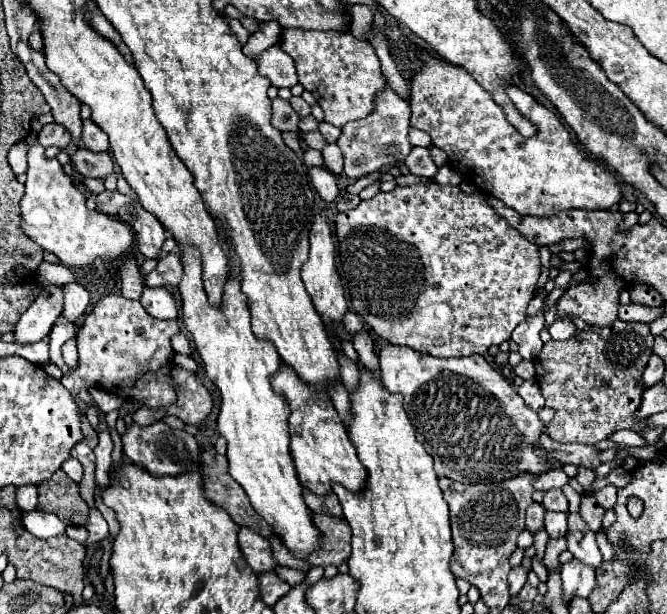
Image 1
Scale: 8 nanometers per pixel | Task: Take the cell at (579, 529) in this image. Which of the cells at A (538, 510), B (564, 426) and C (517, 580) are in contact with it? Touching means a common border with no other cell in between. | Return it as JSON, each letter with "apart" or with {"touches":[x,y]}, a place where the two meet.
{"A":"apart","B":"apart","C":"apart"}

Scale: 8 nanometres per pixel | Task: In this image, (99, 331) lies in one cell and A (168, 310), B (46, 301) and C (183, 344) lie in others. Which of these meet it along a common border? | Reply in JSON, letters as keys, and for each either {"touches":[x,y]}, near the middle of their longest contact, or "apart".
{"A":{"touches":[151,314]},"B":"apart","C":{"touches":[171,342]}}

